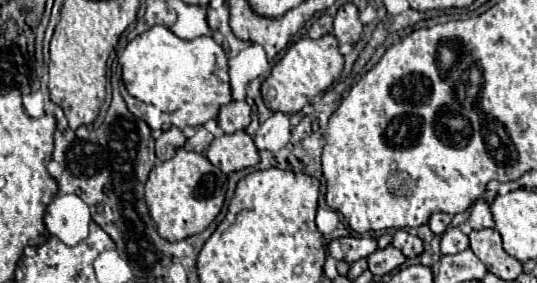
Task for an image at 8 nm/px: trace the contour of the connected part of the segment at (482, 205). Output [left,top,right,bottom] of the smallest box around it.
[469,199,495,229]

